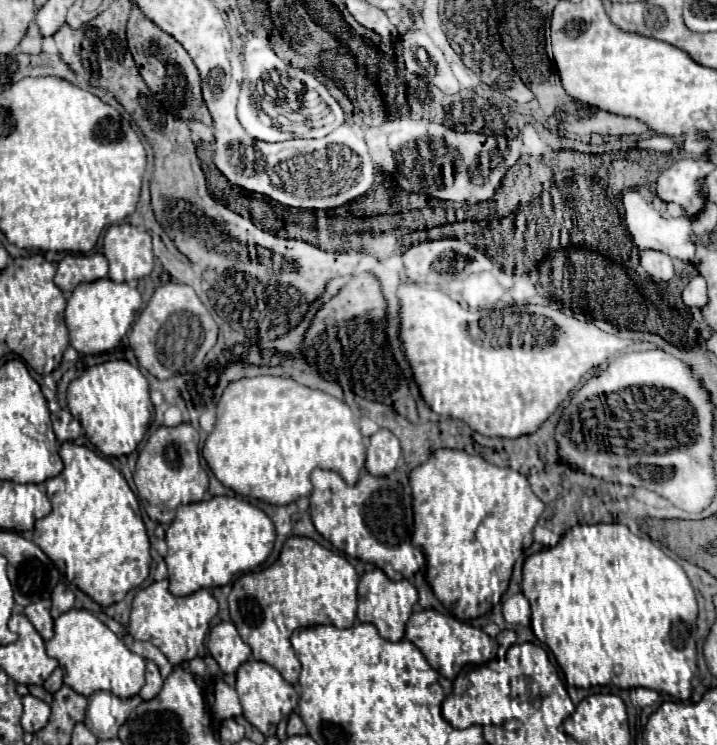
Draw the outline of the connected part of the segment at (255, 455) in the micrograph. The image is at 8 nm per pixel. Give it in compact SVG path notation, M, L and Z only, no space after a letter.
M254 376L230 382L224 388L216 410L216 426L204 442L202 456L206 458L214 476L236 494L258 498L276 506L292 504L312 492L310 474L314 468L330 468L338 472L348 484L358 482L366 460L366 444L356 424L354 412L344 402L344 394L334 398L322 390L302 386L292 378Z

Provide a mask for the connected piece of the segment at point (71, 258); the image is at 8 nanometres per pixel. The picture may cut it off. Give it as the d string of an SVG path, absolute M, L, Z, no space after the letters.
M68 254L60 260L54 282L62 292L72 292L82 282L94 282L108 274L104 254Z

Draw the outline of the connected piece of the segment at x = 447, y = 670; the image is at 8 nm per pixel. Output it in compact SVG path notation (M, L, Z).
M436 610L414 612L410 616L410 620L406 622L406 638L410 642L418 644L418 648L426 656L428 664L434 670L442 672L442 676L446 676L448 680L454 680L456 674L466 664L484 664L496 656L496 642L486 632L482 632L480 628L474 628L468 622L462 622L454 616L440 614Z

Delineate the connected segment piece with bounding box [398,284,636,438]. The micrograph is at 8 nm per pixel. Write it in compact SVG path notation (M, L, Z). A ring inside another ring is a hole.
M404 284L398 288L398 298L402 344L424 400L436 414L458 418L472 430L492 438L520 438L536 432L570 396L586 372L604 364L616 352L636 344L636 340L608 334L592 322L566 320L550 306L506 306L502 310L490 310L480 322L480 314L464 310L448 294L434 288ZM492 312L510 312L510 322L506 318L502 320L502 316L498 322Z

